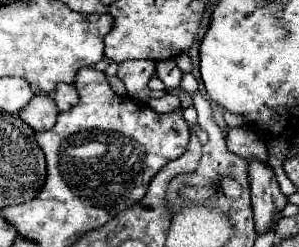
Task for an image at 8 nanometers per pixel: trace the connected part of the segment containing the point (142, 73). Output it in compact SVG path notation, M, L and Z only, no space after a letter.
M123 61L119 65L117 77L125 83L129 97L135 101L147 101L149 99L149 79L155 73L155 61Z

